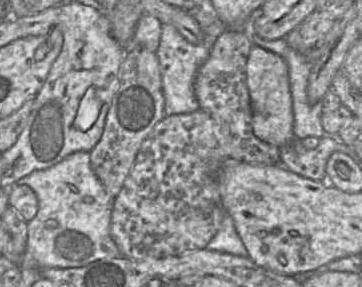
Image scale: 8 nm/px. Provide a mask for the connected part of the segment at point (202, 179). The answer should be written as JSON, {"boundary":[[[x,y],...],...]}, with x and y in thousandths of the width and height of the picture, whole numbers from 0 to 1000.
{"boundary":[[[555,380],[530,394],[456,404],[442,425],[436,425],[392,495],[362,596],[345,624],[331,669],[315,690],[304,815],[334,889],[370,906],[395,906],[412,895],[453,899],[500,889],[530,871],[569,868],[575,847],[602,808],[622,756],[622,732],[613,718],[599,620],[610,575],[627,551],[633,551],[635,530],[638,477],[630,439],[622,429],[597,425],[580,397]]]}

